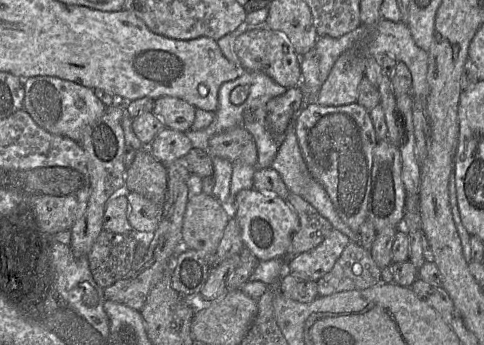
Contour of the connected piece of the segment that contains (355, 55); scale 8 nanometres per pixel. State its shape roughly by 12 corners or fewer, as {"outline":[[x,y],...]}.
{"outline":[[368,32],[339,56],[322,84],[322,106],[356,103]]}

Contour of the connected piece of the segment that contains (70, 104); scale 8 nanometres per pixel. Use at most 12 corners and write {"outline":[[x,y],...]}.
{"outline":[[52,76],[23,81],[23,109],[80,142],[106,110],[93,89]]}

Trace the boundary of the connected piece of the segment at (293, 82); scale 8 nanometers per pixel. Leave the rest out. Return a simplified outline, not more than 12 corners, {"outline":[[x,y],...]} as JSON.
{"outline":[[266,25],[234,41],[246,71],[286,88],[301,81],[300,56]]}

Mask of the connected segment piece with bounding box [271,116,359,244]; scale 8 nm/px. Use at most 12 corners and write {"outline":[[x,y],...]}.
{"outline":[[296,116],[271,164],[290,193],[301,196],[333,228],[359,244],[323,186],[307,168]]}

